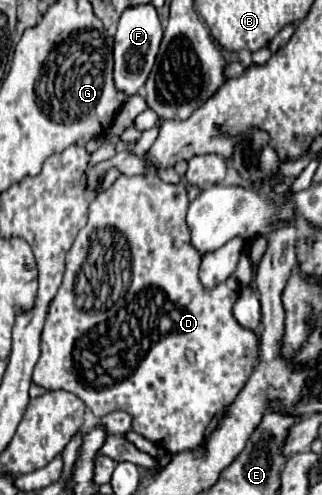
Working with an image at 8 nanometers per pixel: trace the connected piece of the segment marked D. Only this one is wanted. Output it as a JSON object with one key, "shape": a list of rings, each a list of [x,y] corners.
{"shape":[[[144,173],[136,177],[126,177],[120,175],[112,187],[106,191],[98,193],[96,199],[88,207],[88,223],[80,229],[78,237],[74,239],[72,249],[66,255],[66,271],[62,285],[56,293],[56,297],[50,303],[50,311],[42,329],[40,337],[40,359],[36,363],[36,373],[34,373],[34,383],[42,385],[44,389],[64,389],[68,393],[74,393],[78,399],[84,401],[84,405],[96,415],[102,417],[104,413],[112,411],[126,411],[132,417],[132,429],[152,443],[160,445],[164,451],[170,455],[176,455],[184,449],[192,449],[200,445],[206,427],[210,421],[224,409],[228,407],[238,391],[244,387],[248,377],[252,375],[252,369],[256,365],[258,357],[258,337],[254,331],[244,329],[232,315],[232,307],[238,299],[240,285],[234,277],[228,277],[228,281],[216,285],[216,289],[206,291],[200,281],[198,281],[198,267],[200,267],[200,253],[192,249],[190,237],[188,237],[188,225],[186,225],[186,211],[188,211],[188,195],[186,187],[182,183],[164,183],[160,177],[154,173]]]}

